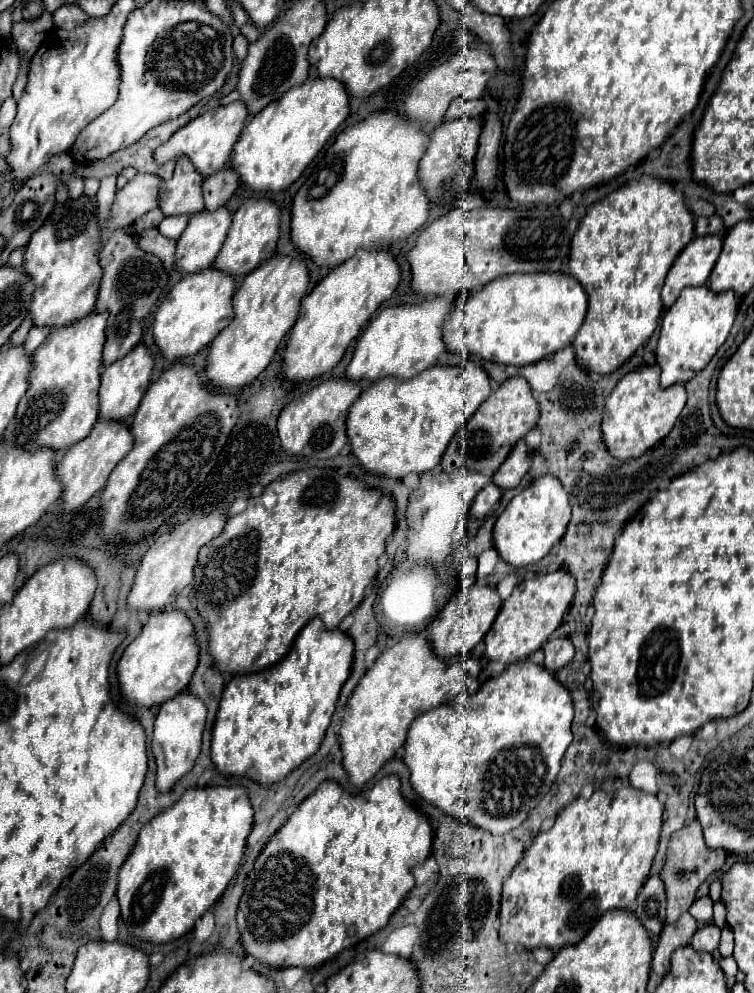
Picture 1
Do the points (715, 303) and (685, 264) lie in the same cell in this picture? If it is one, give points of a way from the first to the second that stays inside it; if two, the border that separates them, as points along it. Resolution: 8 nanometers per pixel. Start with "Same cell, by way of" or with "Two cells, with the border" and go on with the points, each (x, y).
Two cells, with the border (664, 310), (671, 308), (674, 305), (674, 302), (676, 302), (678, 296), (680, 295), (680, 292), (683, 291), (684, 288), (700, 287), (707, 285)

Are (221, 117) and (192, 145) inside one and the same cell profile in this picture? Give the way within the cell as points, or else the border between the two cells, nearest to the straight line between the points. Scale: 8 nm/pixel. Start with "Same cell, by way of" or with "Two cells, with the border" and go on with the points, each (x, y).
Same cell, by way of (212, 134)

